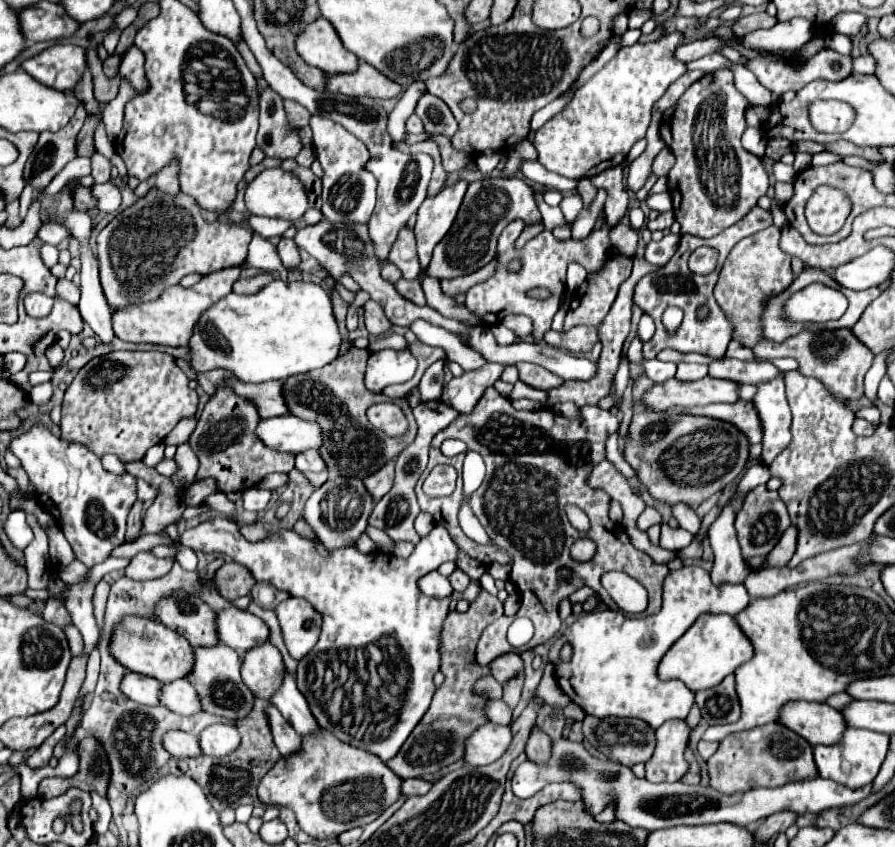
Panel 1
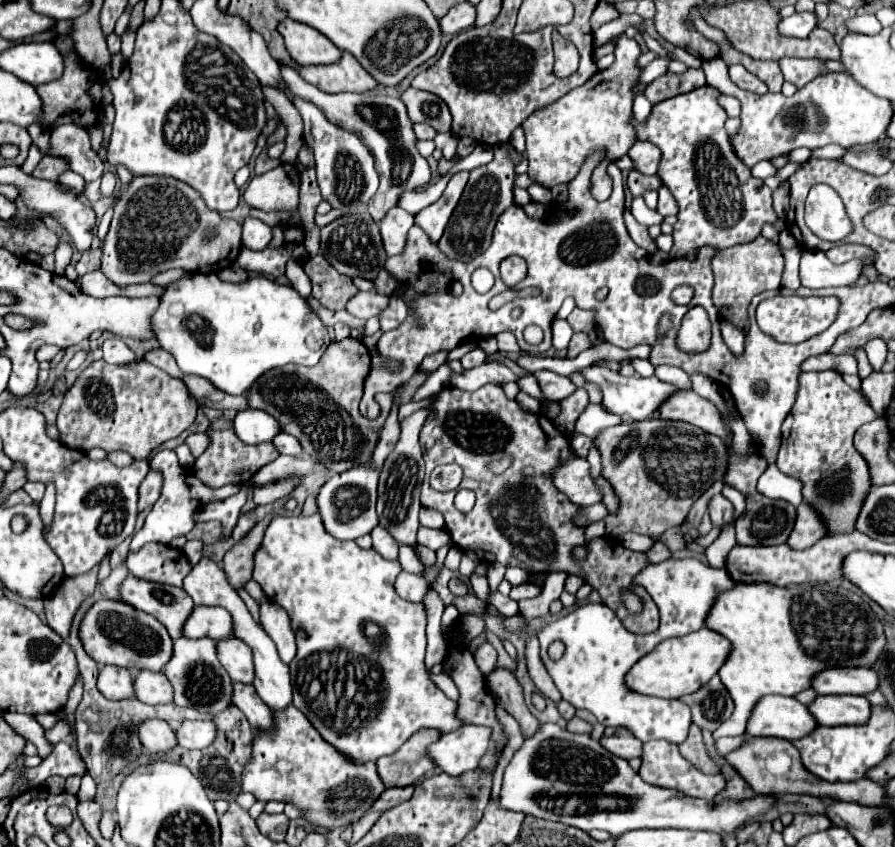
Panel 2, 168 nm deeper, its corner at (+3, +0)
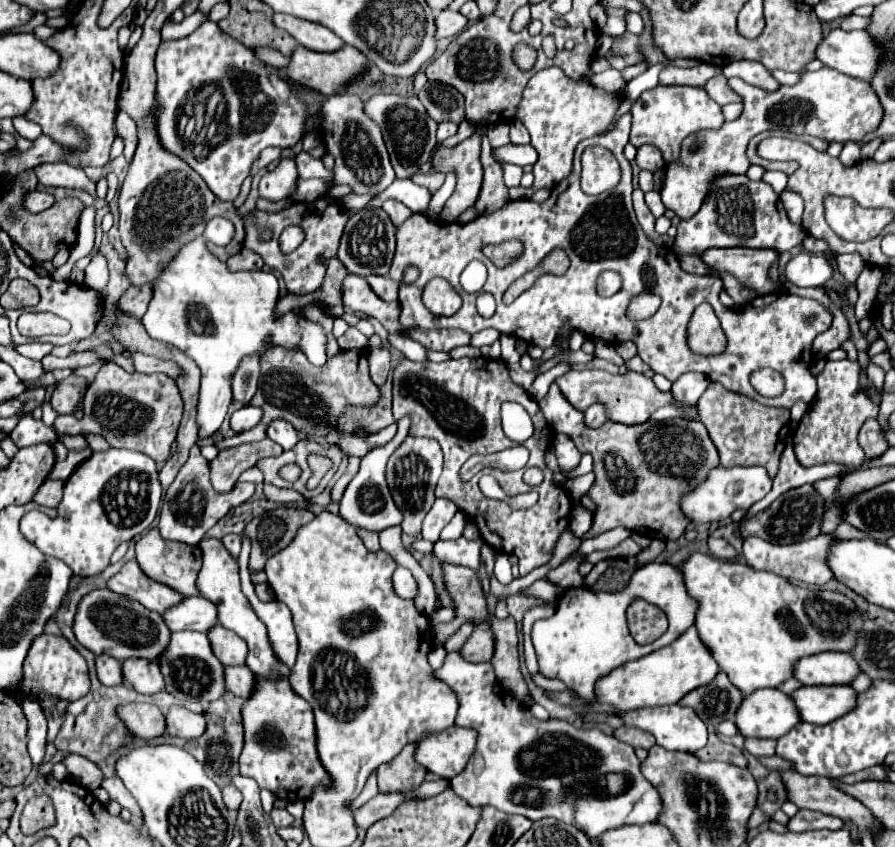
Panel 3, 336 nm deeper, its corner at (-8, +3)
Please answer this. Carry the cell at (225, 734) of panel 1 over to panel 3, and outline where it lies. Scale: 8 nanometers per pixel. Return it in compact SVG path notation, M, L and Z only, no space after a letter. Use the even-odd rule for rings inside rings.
M184 707L168 709L166 723L168 723L168 733L172 737L180 737L180 739L202 737L204 729L206 729L204 715L202 713L192 713Z

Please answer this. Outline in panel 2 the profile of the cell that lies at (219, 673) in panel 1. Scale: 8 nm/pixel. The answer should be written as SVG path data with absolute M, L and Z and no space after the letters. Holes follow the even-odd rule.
M209 638L173 640L173 656L163 668L163 674L169 678L169 682L173 686L173 704L195 708L195 710L199 710L203 714L211 714L211 716L215 716L217 712L225 710L225 706L231 704L233 682L231 682L229 674L225 672L225 668L221 668L215 646L217 646L217 642L209 640Z

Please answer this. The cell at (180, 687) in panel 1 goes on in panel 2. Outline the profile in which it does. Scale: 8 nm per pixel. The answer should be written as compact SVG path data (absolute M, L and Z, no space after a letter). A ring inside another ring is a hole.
M139 670L133 676L133 688L135 688L135 698L145 704L167 704L171 702L173 696L173 688L161 672Z

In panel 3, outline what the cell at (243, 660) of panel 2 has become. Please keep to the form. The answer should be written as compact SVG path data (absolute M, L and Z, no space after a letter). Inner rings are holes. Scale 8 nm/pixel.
M216 625L208 633L208 637L212 643L214 655L224 665L244 665L248 657L248 647L246 647L246 641L240 641L240 637L236 637L236 633L232 633L230 629L224 629L222 625Z

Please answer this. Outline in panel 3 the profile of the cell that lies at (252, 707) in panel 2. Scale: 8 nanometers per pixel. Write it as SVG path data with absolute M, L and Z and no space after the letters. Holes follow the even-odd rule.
M226 667L226 687L230 693L248 699L252 695L252 689L256 685L256 675L246 667Z

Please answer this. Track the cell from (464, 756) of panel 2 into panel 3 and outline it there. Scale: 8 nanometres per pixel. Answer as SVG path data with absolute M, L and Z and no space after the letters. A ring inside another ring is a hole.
M454 725L418 741L416 761L428 771L452 779L464 771L464 765L472 757L472 749L476 749L476 731Z

